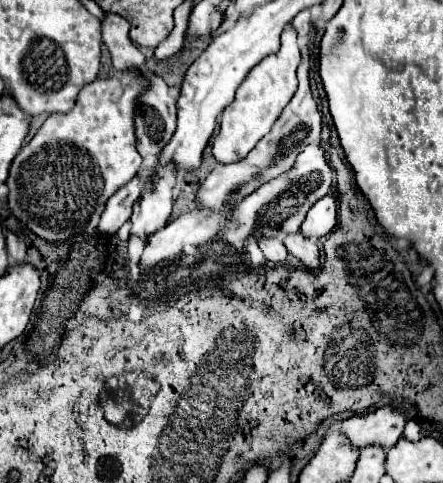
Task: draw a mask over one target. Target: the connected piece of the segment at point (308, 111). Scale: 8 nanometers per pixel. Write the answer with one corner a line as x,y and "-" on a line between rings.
304,46
302,62
298,66
298,90
296,90
294,98
282,110
280,118
274,122
272,132
266,134
246,158
242,158
234,164
216,166
210,172
210,176
202,182
202,186
198,188
198,194
196,194
198,202
206,204
210,210
222,208
222,204
234,204
234,202
238,204
248,194
252,194
256,188
260,188
264,182
288,172
288,168
294,164
296,156
304,150
304,146
320,140
322,112
318,110
318,104
310,92
310,62
308,60
310,60
310,50
308,50
308,46

